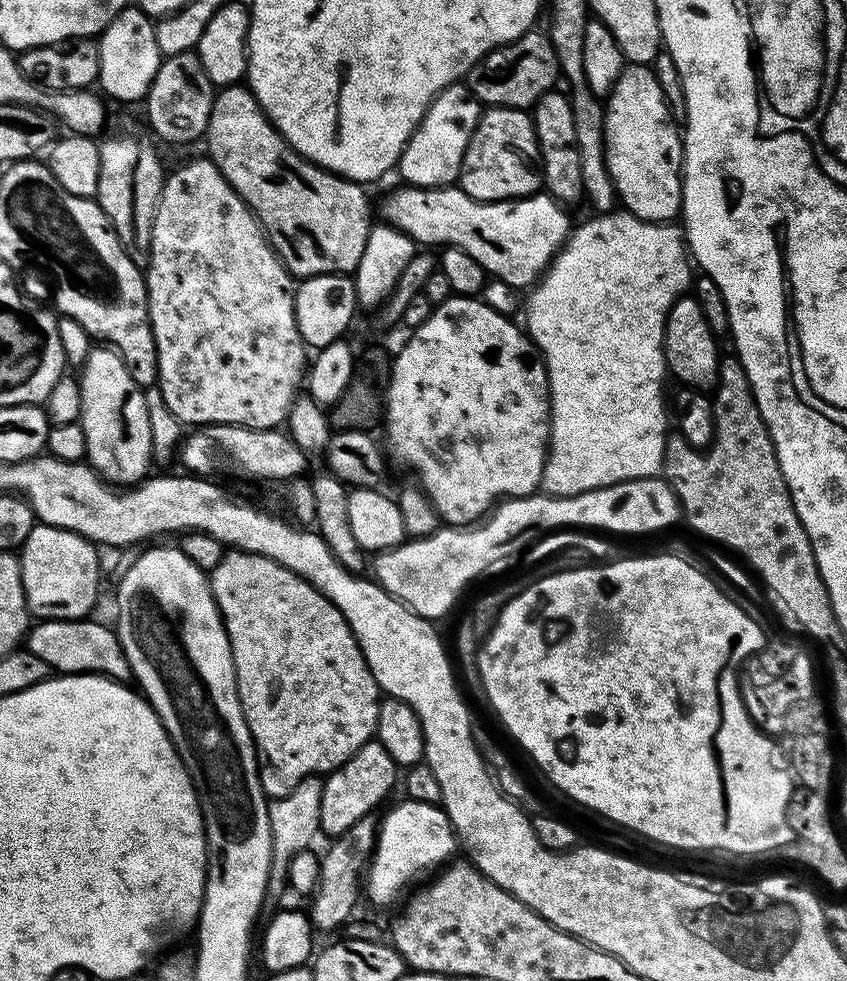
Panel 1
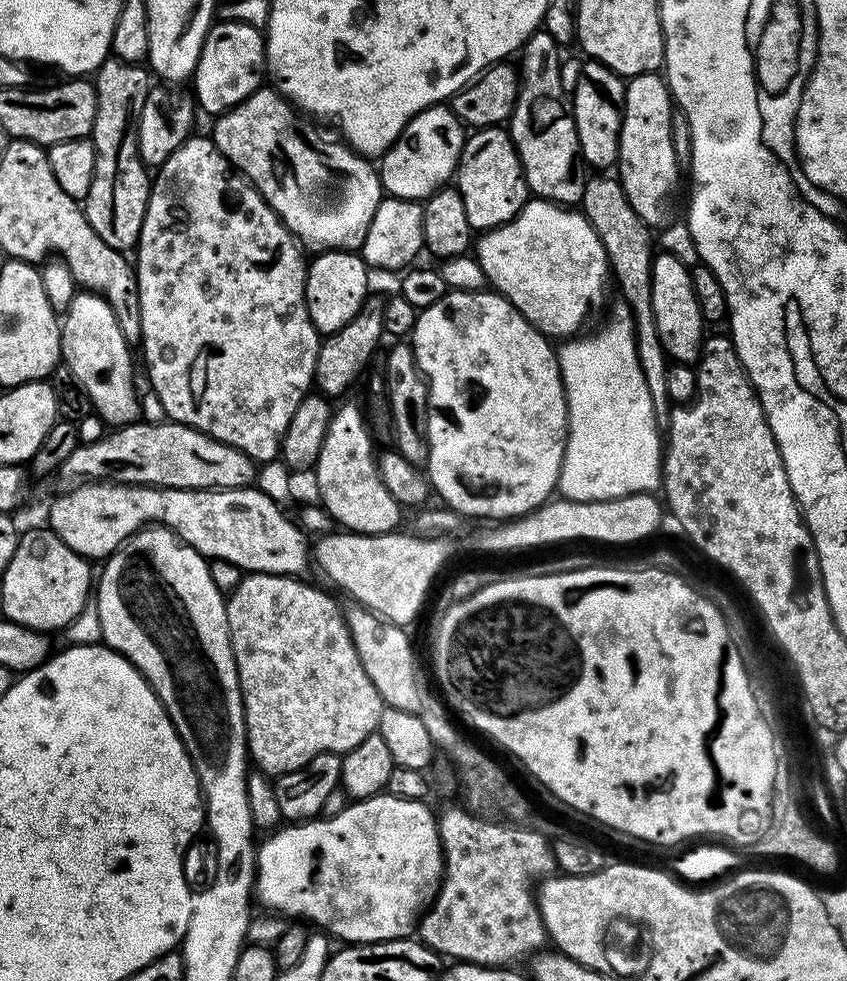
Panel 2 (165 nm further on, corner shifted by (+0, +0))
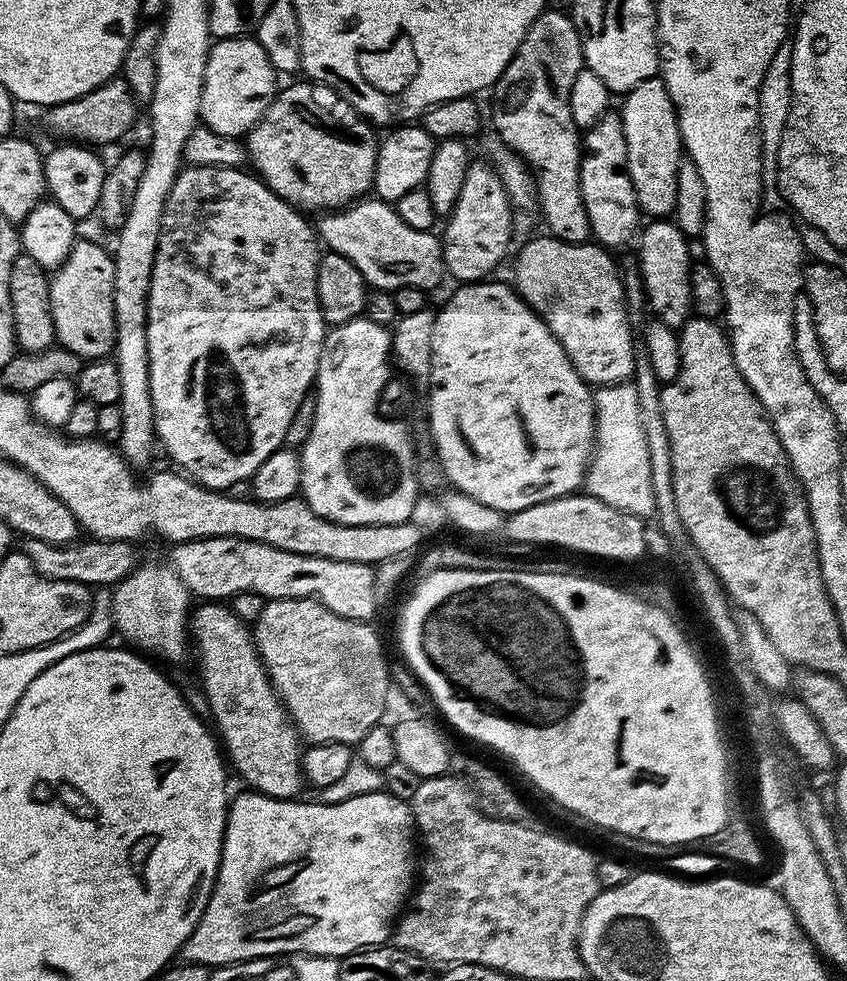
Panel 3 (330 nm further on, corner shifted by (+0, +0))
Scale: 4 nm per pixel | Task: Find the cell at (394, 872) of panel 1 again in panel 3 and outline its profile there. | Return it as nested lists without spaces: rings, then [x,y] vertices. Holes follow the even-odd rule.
[[[243,790],[231,797],[228,805],[228,821],[224,826],[224,845],[220,847],[220,868],[216,872],[216,884],[204,905],[204,913],[194,926],[190,938],[186,938],[182,956],[189,964],[241,963],[243,960],[276,956],[283,958],[288,952],[304,952],[308,956],[343,958],[352,952],[363,952],[366,948],[380,946],[393,935],[394,925],[401,915],[402,905],[409,899],[414,888],[414,860],[412,864],[412,844],[414,848],[414,821],[412,805],[399,800],[387,790],[352,797],[341,804],[299,804],[299,799],[275,800],[273,796],[263,796],[255,790]]]

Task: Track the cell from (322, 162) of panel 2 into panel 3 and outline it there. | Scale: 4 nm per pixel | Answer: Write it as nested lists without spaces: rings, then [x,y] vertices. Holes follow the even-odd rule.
[[[301,81],[277,93],[263,119],[246,134],[245,151],[267,187],[294,208],[304,212],[339,210],[363,199],[373,189],[380,140],[375,127],[354,110],[347,99],[324,85]]]

